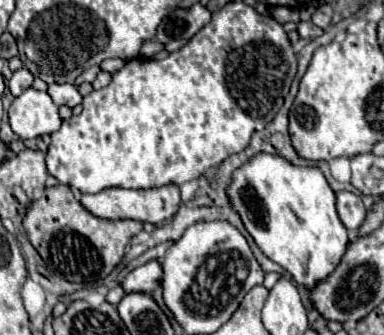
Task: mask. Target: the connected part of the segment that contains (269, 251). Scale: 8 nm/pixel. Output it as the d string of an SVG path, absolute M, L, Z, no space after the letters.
M260 153L250 163L234 171L228 195L232 207L240 213L244 227L254 237L256 245L264 251L264 255L284 267L292 275L292 279L306 289L312 289L320 281L324 281L324 277L328 277L332 269L336 269L340 257L344 257L348 249L348 231L336 213L336 195L318 167L296 167L282 157Z

